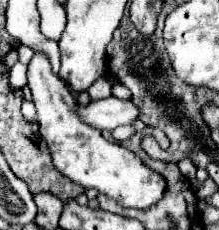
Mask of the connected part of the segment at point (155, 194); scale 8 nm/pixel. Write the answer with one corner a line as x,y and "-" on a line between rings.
35,50
29,68
27,68
27,84
33,94
33,102
37,108
39,134
47,142
53,158
53,166
67,178
71,178
81,188
95,188
99,194
113,198
117,204
125,208
151,208
157,204
167,190
165,178
147,168
141,158
127,150
119,142
109,142
101,136
99,130
81,122
77,116
77,102
69,88
51,72
49,56
43,50

